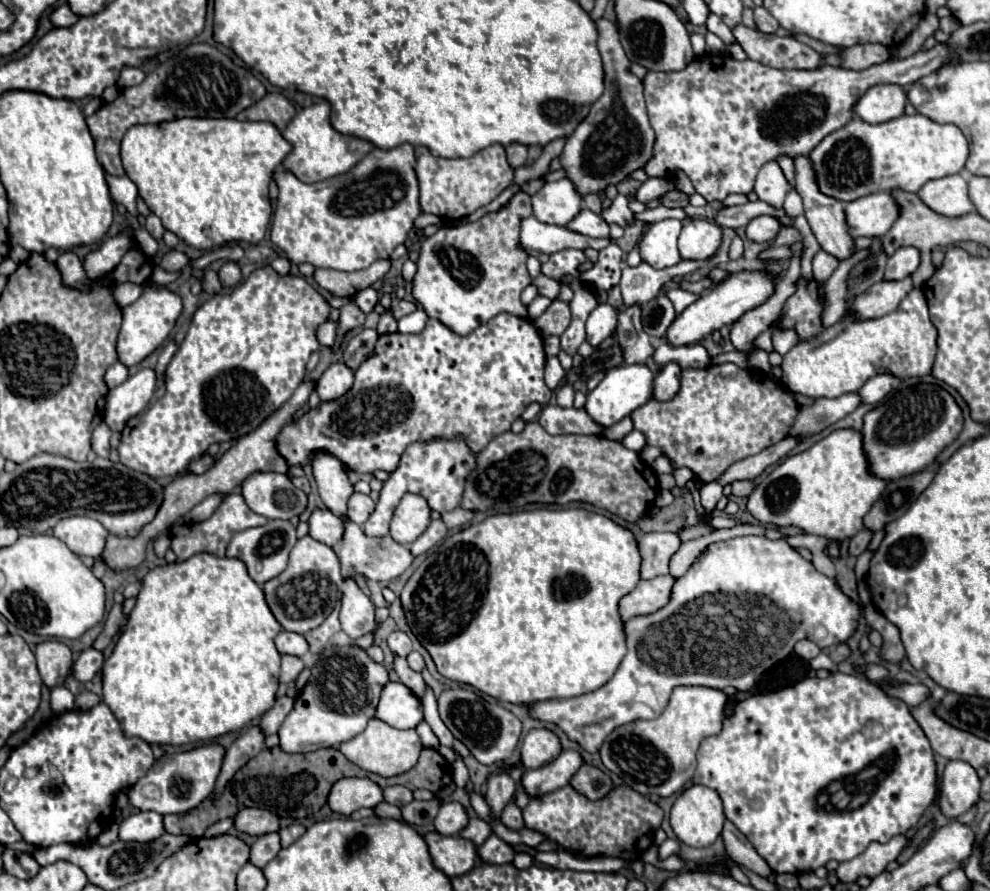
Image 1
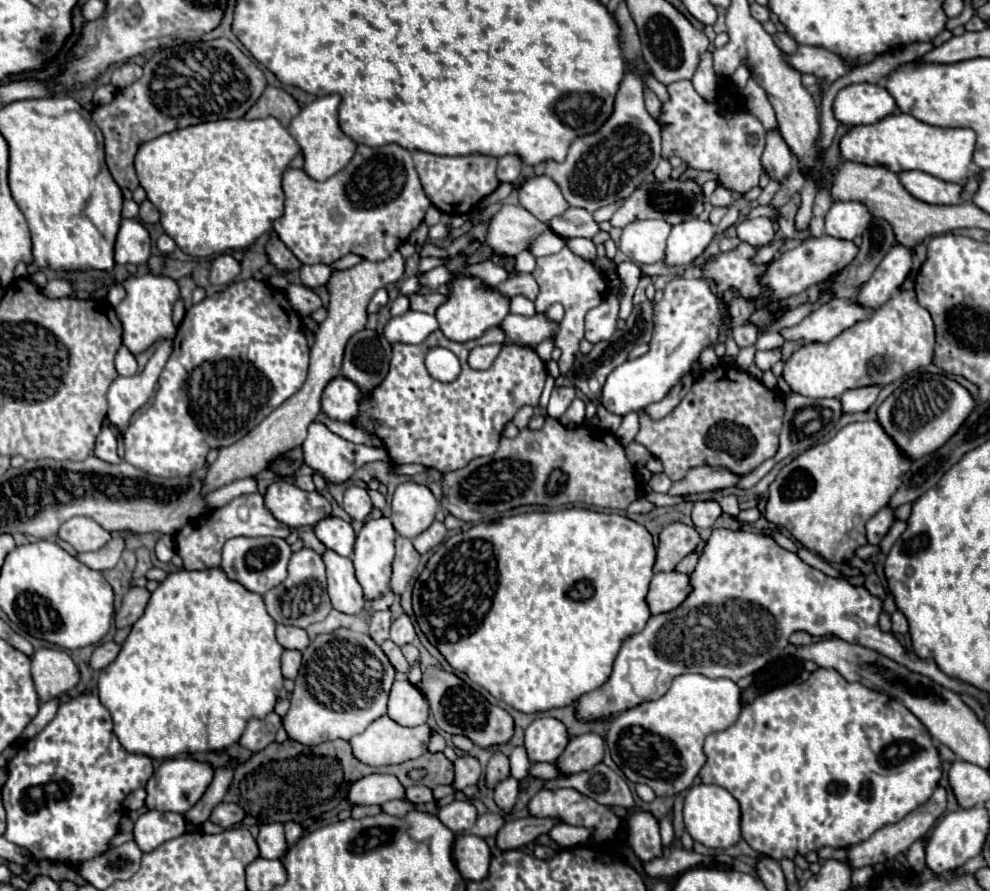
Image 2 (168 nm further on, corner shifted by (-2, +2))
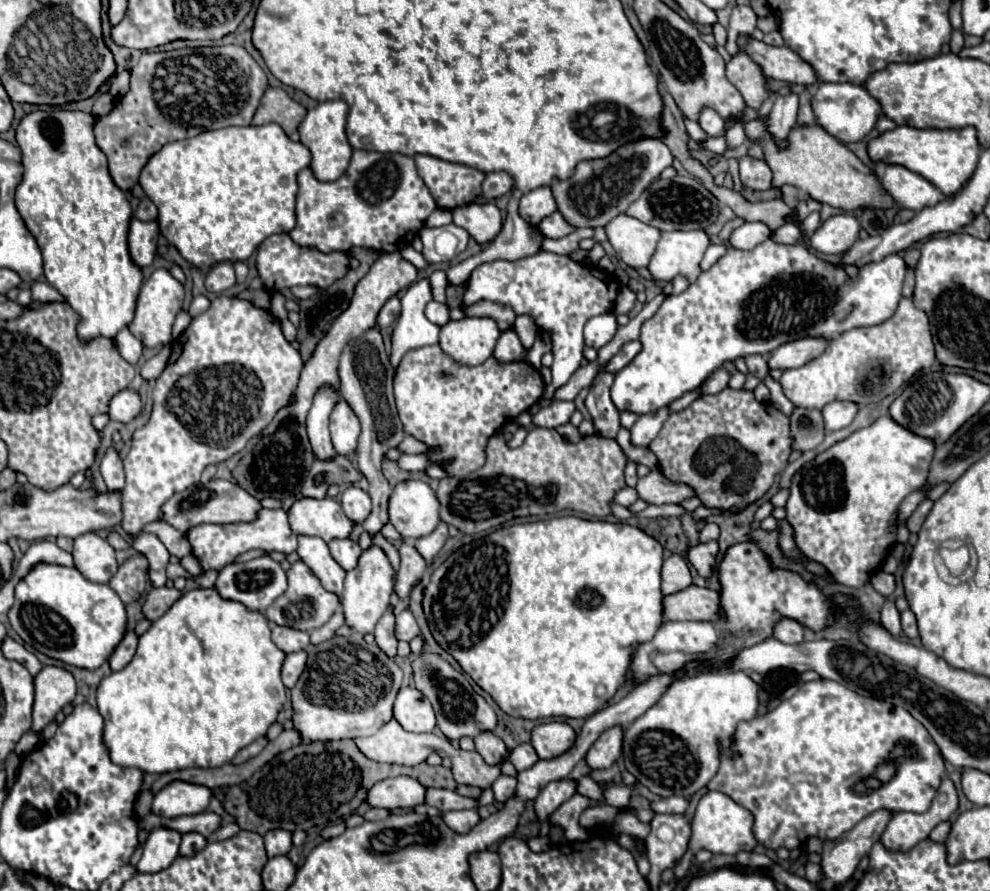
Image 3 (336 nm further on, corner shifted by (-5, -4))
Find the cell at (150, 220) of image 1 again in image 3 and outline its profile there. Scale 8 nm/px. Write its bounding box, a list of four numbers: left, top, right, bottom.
[135,197,157,221]

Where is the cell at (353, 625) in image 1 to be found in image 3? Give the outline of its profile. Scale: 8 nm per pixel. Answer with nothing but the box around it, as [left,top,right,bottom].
[297,537,345,599]

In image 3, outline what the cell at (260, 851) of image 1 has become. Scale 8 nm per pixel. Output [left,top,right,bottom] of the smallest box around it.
[265,829,291,857]

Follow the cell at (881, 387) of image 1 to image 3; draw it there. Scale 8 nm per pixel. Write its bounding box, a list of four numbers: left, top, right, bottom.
[823,401,859,431]

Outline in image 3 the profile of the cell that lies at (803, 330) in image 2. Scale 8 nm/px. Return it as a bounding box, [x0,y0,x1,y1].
[769,337,829,369]

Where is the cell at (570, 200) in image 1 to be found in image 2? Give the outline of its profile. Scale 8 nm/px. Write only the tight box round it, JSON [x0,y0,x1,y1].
[520,177,570,223]

